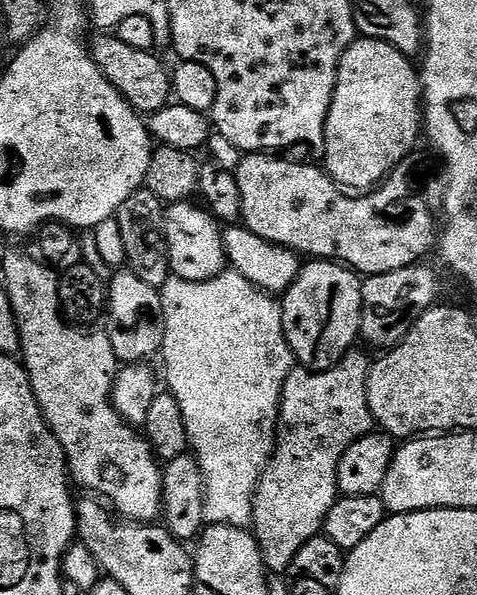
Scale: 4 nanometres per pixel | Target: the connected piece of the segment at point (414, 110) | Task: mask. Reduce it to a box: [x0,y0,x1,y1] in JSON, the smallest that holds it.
[324,37,424,193]

